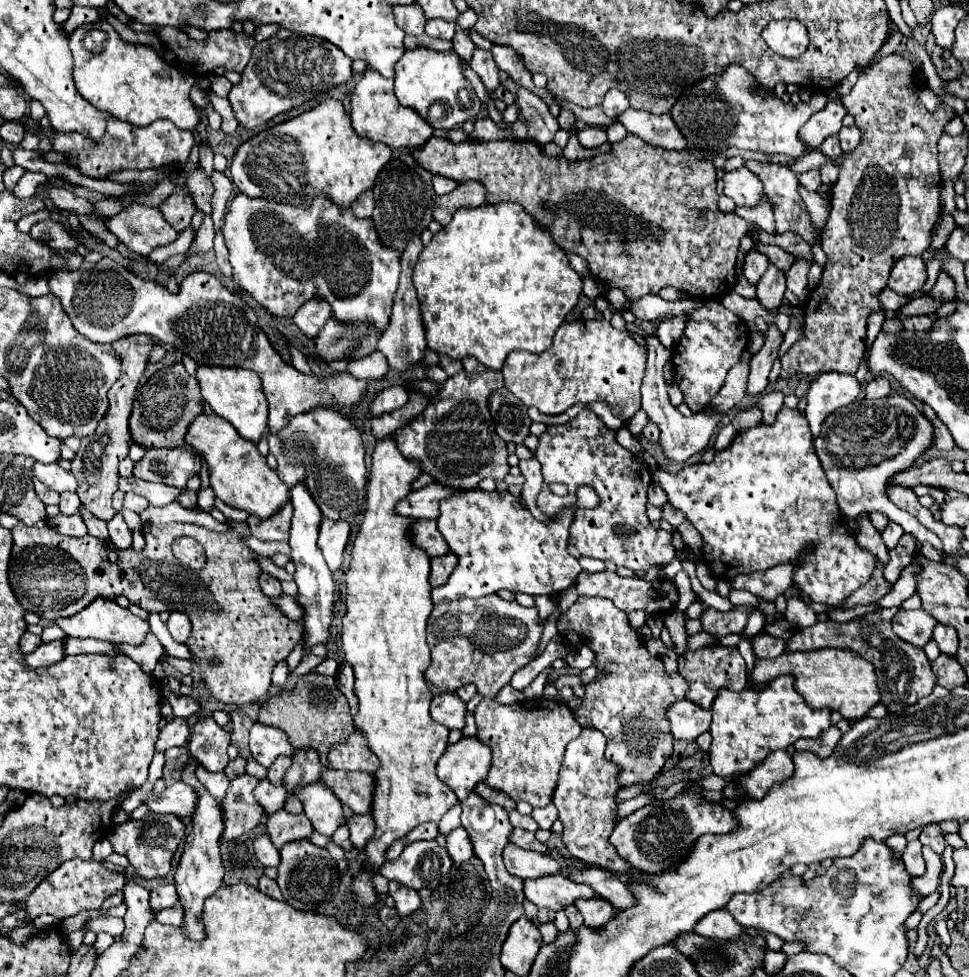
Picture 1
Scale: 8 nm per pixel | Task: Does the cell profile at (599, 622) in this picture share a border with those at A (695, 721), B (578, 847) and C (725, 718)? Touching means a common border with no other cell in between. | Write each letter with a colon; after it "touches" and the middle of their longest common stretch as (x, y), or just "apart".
A: touches (668, 718)
B: touches (604, 753)
C: apart

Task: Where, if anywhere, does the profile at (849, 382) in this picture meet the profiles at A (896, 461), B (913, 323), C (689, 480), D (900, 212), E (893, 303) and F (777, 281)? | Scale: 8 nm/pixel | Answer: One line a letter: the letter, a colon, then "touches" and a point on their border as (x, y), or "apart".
A: touches (826, 418)
B: apart
C: touches (808, 425)
D: touches (833, 370)
E: apart
F: apart

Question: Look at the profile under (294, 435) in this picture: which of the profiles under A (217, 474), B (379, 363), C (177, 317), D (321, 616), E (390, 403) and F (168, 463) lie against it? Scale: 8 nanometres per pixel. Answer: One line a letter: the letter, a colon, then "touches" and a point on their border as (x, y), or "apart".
A: touches (281, 479)
B: apart
C: touches (318, 406)
D: touches (309, 494)
E: apart
F: apart

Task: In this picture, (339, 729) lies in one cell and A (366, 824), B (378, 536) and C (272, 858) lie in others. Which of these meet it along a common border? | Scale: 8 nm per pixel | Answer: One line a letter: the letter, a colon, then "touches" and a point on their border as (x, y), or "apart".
A: apart
B: touches (353, 721)
C: apart

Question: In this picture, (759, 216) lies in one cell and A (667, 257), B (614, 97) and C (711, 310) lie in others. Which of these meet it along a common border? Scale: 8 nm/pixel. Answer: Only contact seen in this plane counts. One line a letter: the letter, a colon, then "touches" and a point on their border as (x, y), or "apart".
A: touches (741, 218)
B: apart
C: apart

